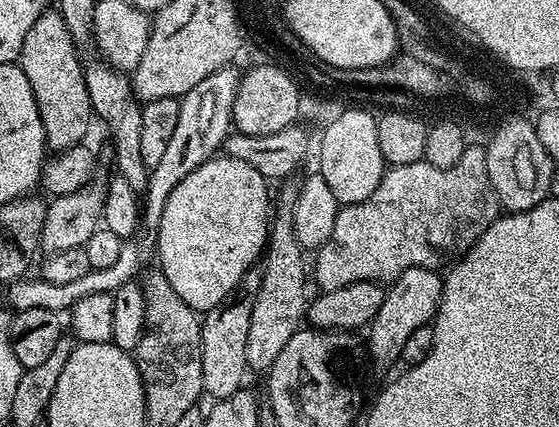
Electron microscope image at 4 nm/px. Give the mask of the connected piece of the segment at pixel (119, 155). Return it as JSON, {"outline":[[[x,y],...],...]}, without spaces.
{"outline":[[[97,59],[91,65],[85,66],[86,86],[90,96],[90,108],[93,116],[98,117],[110,128],[110,137],[114,140],[114,161],[118,164],[117,176],[128,183],[128,187],[135,194],[145,194],[146,184],[150,174],[140,159],[140,119],[142,118],[142,105],[134,95],[131,78],[118,69],[107,65],[105,60]]]}

